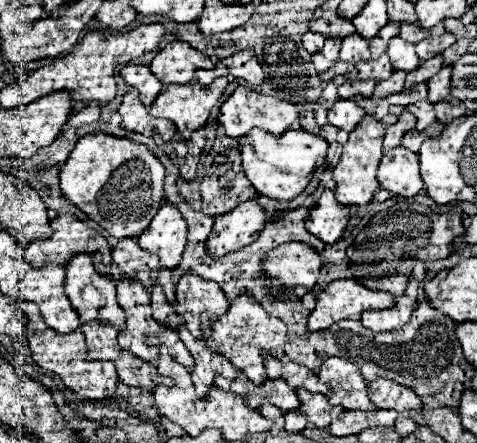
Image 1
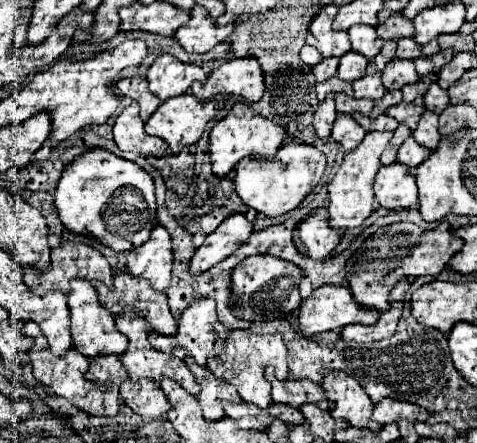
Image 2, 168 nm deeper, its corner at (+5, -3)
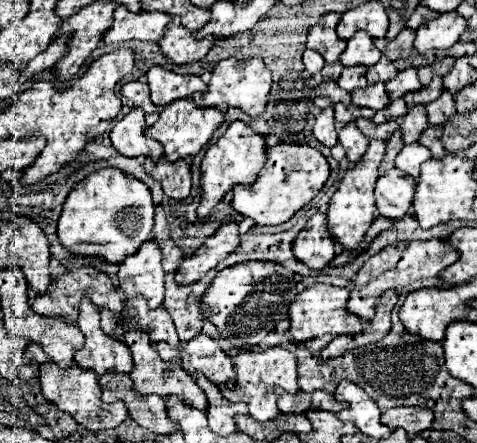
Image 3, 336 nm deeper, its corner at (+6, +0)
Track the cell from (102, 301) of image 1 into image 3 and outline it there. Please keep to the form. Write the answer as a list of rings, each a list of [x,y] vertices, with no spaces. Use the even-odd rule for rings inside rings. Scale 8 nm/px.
[[[84,296],[80,304],[78,328],[86,338],[84,346],[74,354],[74,360],[80,368],[94,370],[98,376],[106,372],[132,370],[130,348],[122,340],[104,334],[104,330],[100,328],[100,310],[92,304],[88,296]]]

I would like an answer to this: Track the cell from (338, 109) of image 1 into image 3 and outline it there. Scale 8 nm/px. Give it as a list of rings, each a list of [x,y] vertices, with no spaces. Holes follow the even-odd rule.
[[[348,122],[348,124],[344,124],[344,128],[338,132],[338,142],[344,146],[346,158],[348,158],[350,162],[356,162],[356,160],[360,160],[360,156],[366,152],[370,140],[356,128],[354,122]]]

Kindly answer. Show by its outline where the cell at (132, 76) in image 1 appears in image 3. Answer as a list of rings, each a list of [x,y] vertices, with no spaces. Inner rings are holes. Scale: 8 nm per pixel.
[[[134,80],[134,82],[126,82],[126,84],[122,86],[122,96],[128,98],[134,106],[144,108],[146,112],[148,112],[146,106],[152,104],[152,102],[150,102],[150,90],[148,90],[148,84],[138,82],[138,80]]]

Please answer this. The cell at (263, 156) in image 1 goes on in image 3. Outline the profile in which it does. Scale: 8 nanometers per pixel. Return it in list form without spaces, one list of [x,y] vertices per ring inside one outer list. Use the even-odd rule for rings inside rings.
[[[310,148],[308,158],[304,164],[300,164],[302,168],[292,170],[292,174],[284,180],[278,182],[278,186],[266,186],[264,180],[256,180],[252,186],[244,186],[244,184],[236,184],[232,188],[232,206],[236,212],[250,216],[256,224],[282,224],[288,218],[294,216],[294,212],[298,212],[302,206],[306,206],[324,186],[324,182],[330,176],[330,166],[328,160],[322,156],[322,152],[318,152],[316,148]]]

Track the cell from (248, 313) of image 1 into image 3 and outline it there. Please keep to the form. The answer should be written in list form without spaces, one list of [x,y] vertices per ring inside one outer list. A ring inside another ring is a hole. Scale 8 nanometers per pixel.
[[[270,346],[266,350],[240,350],[240,354],[236,354],[232,360],[234,360],[234,368],[236,368],[236,386],[234,388],[220,386],[220,388],[228,400],[246,402],[250,406],[250,416],[260,422],[272,420],[280,414],[280,410],[276,406],[274,386],[280,386],[286,392],[298,392],[296,362],[292,362],[294,354],[282,346]]]

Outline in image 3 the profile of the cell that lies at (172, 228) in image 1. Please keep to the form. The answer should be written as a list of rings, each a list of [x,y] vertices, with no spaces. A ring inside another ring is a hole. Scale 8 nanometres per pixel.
[[[146,240],[134,256],[120,264],[118,286],[126,296],[142,294],[150,308],[158,308],[164,300],[162,252],[154,240]]]

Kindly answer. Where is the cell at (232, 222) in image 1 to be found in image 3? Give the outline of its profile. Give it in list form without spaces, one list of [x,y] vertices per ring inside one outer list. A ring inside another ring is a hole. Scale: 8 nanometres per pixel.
[[[224,222],[218,232],[206,238],[206,242],[190,256],[184,258],[180,268],[176,270],[178,284],[198,282],[210,268],[216,268],[220,260],[224,260],[230,252],[234,252],[240,244],[240,232],[236,222]]]

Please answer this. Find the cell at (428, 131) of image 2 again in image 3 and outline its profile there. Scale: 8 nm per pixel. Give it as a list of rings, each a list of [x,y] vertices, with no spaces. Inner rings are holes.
[[[430,124],[428,130],[424,130],[422,136],[420,136],[420,140],[418,140],[422,146],[426,146],[432,152],[432,158],[444,158],[446,156],[446,150],[442,146],[440,136],[442,136],[442,128]]]

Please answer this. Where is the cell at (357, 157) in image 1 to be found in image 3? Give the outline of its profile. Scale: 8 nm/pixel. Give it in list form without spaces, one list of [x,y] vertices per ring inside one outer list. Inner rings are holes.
[[[370,140],[366,154],[350,170],[346,170],[344,178],[338,184],[338,190],[330,198],[330,208],[326,214],[328,226],[332,232],[332,238],[336,242],[340,242],[346,250],[358,248],[362,236],[366,234],[366,230],[370,228],[370,224],[374,220],[374,182],[380,176],[378,166],[382,162],[384,148],[386,148],[384,140]]]

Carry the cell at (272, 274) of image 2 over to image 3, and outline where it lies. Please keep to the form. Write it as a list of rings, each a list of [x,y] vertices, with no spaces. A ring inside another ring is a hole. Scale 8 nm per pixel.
[[[240,262],[228,266],[216,274],[210,288],[202,296],[204,316],[208,316],[222,336],[240,334],[252,336],[252,346],[276,328],[276,324],[288,316],[288,308],[296,298],[294,274],[276,262]]]

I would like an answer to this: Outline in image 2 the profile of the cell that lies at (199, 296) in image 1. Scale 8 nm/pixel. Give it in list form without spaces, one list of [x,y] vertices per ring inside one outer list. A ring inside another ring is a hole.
[[[199,299],[183,311],[179,319],[177,335],[163,337],[157,333],[149,335],[149,343],[163,353],[173,355],[175,349],[185,349],[201,367],[207,367],[207,359],[215,343],[223,343],[229,331],[217,321],[213,299]]]

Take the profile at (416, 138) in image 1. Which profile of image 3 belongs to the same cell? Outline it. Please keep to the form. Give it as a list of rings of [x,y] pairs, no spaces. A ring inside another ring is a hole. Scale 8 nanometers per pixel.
[[[418,142],[406,144],[406,146],[400,150],[400,154],[396,156],[396,168],[400,168],[402,172],[418,178],[418,174],[420,174],[420,164],[422,164],[424,160],[428,160],[428,158],[430,158],[430,150],[428,150],[426,146],[422,146],[422,144],[418,144]]]

